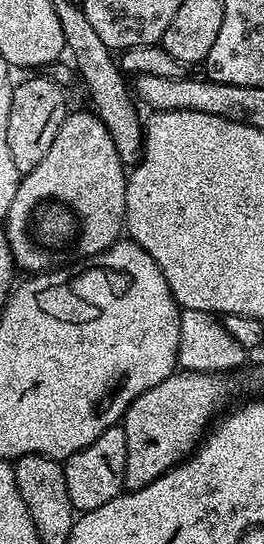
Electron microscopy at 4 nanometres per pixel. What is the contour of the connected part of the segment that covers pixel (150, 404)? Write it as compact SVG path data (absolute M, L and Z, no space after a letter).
M176 370L169 378L165 378L165 382L157 382L157 386L145 390L145 394L141 394L128 406L127 413L123 415L121 421L127 435L123 482L128 489L149 486L149 482L161 478L175 465L182 464L199 447L199 441L203 439L209 425L228 407L226 404L231 396L231 384L226 378L226 375L217 372Z

